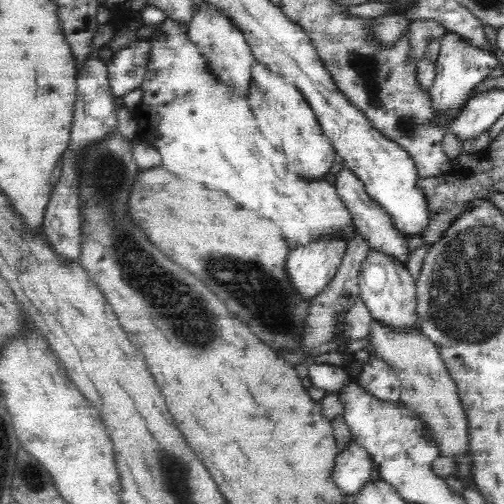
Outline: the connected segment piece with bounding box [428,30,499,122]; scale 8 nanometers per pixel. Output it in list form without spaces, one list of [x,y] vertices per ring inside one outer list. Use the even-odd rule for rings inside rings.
[[[446,30],[440,38],[440,50],[436,64],[436,78],[429,88],[431,102],[435,116],[439,122],[446,122],[446,114],[450,114],[456,108],[463,108],[464,100],[472,92],[474,86],[478,86],[493,68],[499,66],[499,61],[492,53],[481,51],[464,40],[459,34]]]

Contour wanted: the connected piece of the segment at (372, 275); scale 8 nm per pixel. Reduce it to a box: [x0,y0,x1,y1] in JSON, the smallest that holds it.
[359,250,418,330]

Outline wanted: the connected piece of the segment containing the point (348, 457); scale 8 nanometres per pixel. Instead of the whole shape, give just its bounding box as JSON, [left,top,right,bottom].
[331,441,372,496]

